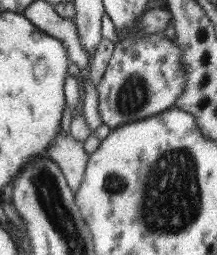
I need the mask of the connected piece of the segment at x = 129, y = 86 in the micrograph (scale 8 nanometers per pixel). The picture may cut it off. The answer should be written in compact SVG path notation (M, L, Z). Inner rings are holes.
M158 32L158 34L143 35L134 39L120 39L113 47L110 60L98 85L95 85L96 107L101 123L112 129L149 118L151 115L172 107L182 91L185 76L181 49L177 46L175 38L168 40L164 37L163 32Z

